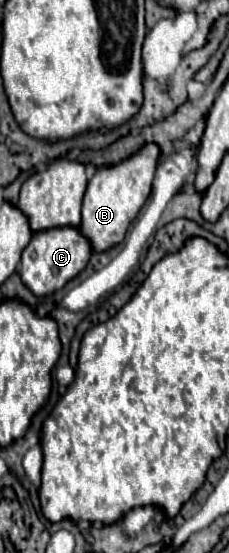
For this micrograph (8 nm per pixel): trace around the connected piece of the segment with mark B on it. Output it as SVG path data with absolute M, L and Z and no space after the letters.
M145 143L137 153L129 155L117 165L103 165L89 179L85 199L83 199L83 219L81 231L91 241L95 251L105 251L125 239L125 233L145 201L151 195L151 185L155 177L155 167L159 161L159 145Z

